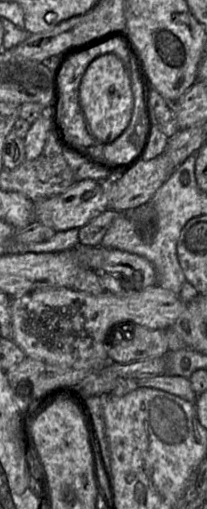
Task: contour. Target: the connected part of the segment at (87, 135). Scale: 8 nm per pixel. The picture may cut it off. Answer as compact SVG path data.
M117 38L111 39L107 42L94 46L86 51L71 56L63 64L59 72L58 89L56 93L56 100L54 107L54 116L56 118L58 130L62 140L72 150L75 150L80 146L90 147L93 146L94 144L103 144L98 142L92 136L92 134L89 132L87 128L86 120L80 105L79 94L80 94L80 84L88 65L95 58L107 53L112 53L121 59L127 70L127 74L130 80L130 87L131 87L132 79L130 77L131 75L130 62L125 54L125 50L123 48L122 42Z

